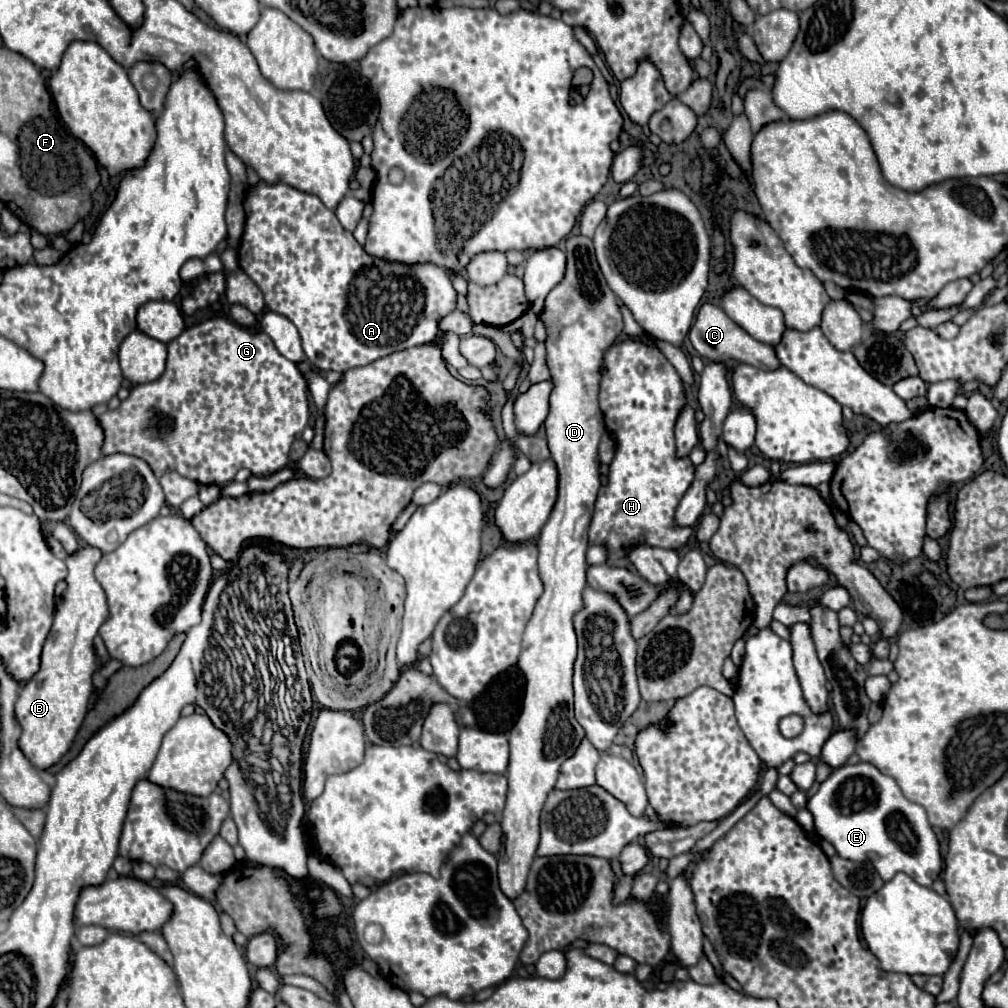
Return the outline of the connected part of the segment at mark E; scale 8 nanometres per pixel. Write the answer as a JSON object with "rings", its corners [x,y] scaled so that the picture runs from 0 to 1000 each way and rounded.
{"rings":[[[850,757],[850,759],[836,759],[828,767],[822,769],[820,775],[813,779],[813,785],[803,791],[801,803],[807,807],[811,826],[828,838],[830,848],[842,854],[862,854],[876,874],[884,874],[888,866],[898,866],[908,872],[912,878],[922,880],[934,866],[936,852],[932,844],[932,834],[926,820],[920,814],[920,807],[914,799],[902,795],[890,775],[878,767],[874,767],[864,757]]]}

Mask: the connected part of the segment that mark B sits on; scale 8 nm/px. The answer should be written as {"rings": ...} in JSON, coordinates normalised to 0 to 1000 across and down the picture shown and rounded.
{"rings":[[[82,543],[64,555],[68,564],[64,574],[66,586],[63,598],[57,600],[55,616],[43,642],[41,664],[29,678],[21,682],[19,693],[15,697],[15,709],[21,719],[19,743],[37,763],[49,763],[61,755],[61,751],[70,743],[70,737],[88,701],[92,686],[90,670],[96,664],[92,632],[96,630],[100,618],[106,614],[104,586],[92,570],[100,551],[102,549],[94,543]]]}

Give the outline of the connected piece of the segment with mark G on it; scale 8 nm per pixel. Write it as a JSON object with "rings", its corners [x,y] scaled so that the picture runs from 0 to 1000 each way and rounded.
{"rings":[[[211,314],[205,316],[201,320],[195,320],[191,324],[188,324],[186,328],[182,328],[182,332],[178,332],[176,336],[172,336],[170,340],[170,360],[166,362],[164,370],[150,380],[142,380],[142,382],[134,382],[128,390],[128,394],[124,398],[120,398],[120,402],[112,408],[106,408],[102,412],[96,414],[102,430],[104,430],[104,438],[102,438],[102,451],[112,451],[112,449],[126,449],[132,453],[142,455],[156,473],[162,473],[164,469],[178,469],[184,475],[189,475],[197,481],[225,481],[231,477],[233,469],[237,465],[247,465],[251,471],[271,471],[279,465],[285,463],[287,459],[287,447],[289,441],[293,438],[295,432],[301,430],[301,426],[307,422],[309,418],[309,406],[307,406],[307,382],[303,382],[303,374],[299,374],[299,366],[295,366],[293,360],[285,358],[281,352],[277,352],[277,348],[273,346],[271,338],[267,332],[263,332],[259,326],[249,326],[249,324],[239,324],[227,316],[221,314]]]}

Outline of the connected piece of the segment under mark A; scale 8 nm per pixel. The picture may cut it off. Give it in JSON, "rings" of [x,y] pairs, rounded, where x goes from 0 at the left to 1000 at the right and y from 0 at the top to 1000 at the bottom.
{"rings":[[[257,180],[253,186],[247,186],[243,197],[241,197],[241,207],[243,207],[243,227],[241,227],[241,235],[239,235],[239,243],[235,249],[235,257],[237,257],[237,265],[255,281],[255,285],[261,289],[263,293],[263,303],[267,309],[277,311],[281,314],[285,314],[297,328],[299,336],[301,336],[301,348],[305,352],[305,358],[316,366],[316,368],[334,368],[334,370],[342,370],[344,366],[350,364],[360,364],[366,362],[390,348],[398,348],[404,344],[412,344],[412,342],[422,342],[428,340],[434,334],[434,320],[439,313],[447,311],[451,307],[451,297],[453,297],[453,289],[447,283],[445,271],[441,267],[438,267],[436,263],[430,261],[414,261],[414,263],[402,263],[402,261],[390,261],[390,259],[382,259],[376,255],[370,255],[366,251],[362,251],[362,247],[352,239],[348,229],[338,227],[338,221],[334,219],[334,213],[324,207],[316,195],[301,191],[291,188],[289,184],[283,182],[273,182],[267,184],[263,180]]]}

